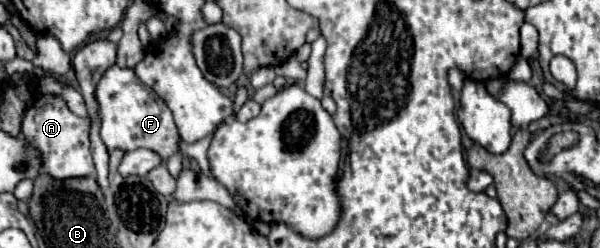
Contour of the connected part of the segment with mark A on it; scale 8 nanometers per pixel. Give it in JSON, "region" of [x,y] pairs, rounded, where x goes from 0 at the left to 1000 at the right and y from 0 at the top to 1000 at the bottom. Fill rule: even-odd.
{"region":[[[70,387],[53,411],[40,460],[37,532],[60,605],[67,605],[70,694],[83,702],[93,726],[110,718],[137,718],[158,694],[153,617],[150,605],[150,484],[133,476],[107,419],[103,395],[93,387]]]}

